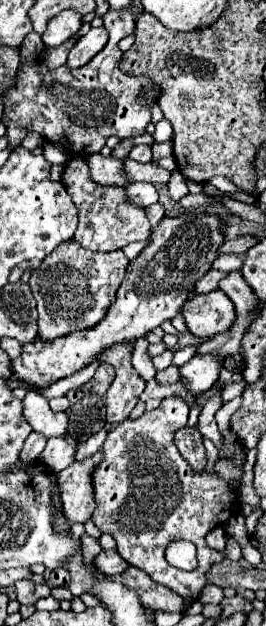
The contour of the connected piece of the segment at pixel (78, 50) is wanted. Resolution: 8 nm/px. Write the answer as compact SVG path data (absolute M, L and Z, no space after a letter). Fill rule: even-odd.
M90 28L90 32L86 36L82 36L74 48L70 50L70 56L68 56L68 66L70 68L80 68L84 66L86 62L90 62L92 56L96 56L108 42L108 32L102 28Z

